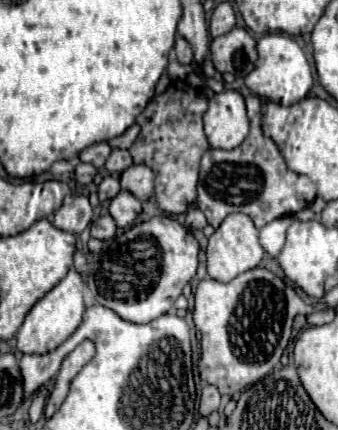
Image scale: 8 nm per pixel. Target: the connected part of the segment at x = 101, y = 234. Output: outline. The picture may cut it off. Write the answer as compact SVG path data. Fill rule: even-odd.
M108 213L100 215L96 221L92 221L90 235L96 237L96 239L112 239L116 235L116 223L114 223L114 219Z

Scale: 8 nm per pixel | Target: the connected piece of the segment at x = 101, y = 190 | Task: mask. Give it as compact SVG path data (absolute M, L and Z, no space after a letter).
M106 175L102 183L98 185L98 197L100 201L110 201L120 191L120 181L114 175Z

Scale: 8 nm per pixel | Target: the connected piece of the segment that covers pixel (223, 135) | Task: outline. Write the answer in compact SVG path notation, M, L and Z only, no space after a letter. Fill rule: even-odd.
M222 91L216 93L210 99L208 111L204 113L204 131L208 137L210 147L218 149L236 149L248 137L248 115L246 115L246 103L244 97L238 91Z

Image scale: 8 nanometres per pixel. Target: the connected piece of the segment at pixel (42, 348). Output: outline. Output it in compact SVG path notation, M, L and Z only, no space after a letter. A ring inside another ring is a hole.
M70 267L68 275L54 289L50 289L42 299L38 299L36 305L24 317L24 323L16 333L18 351L42 355L42 353L56 349L62 341L66 341L82 321L82 315L84 315L84 309L86 309L82 297L84 297L82 275L74 267Z

